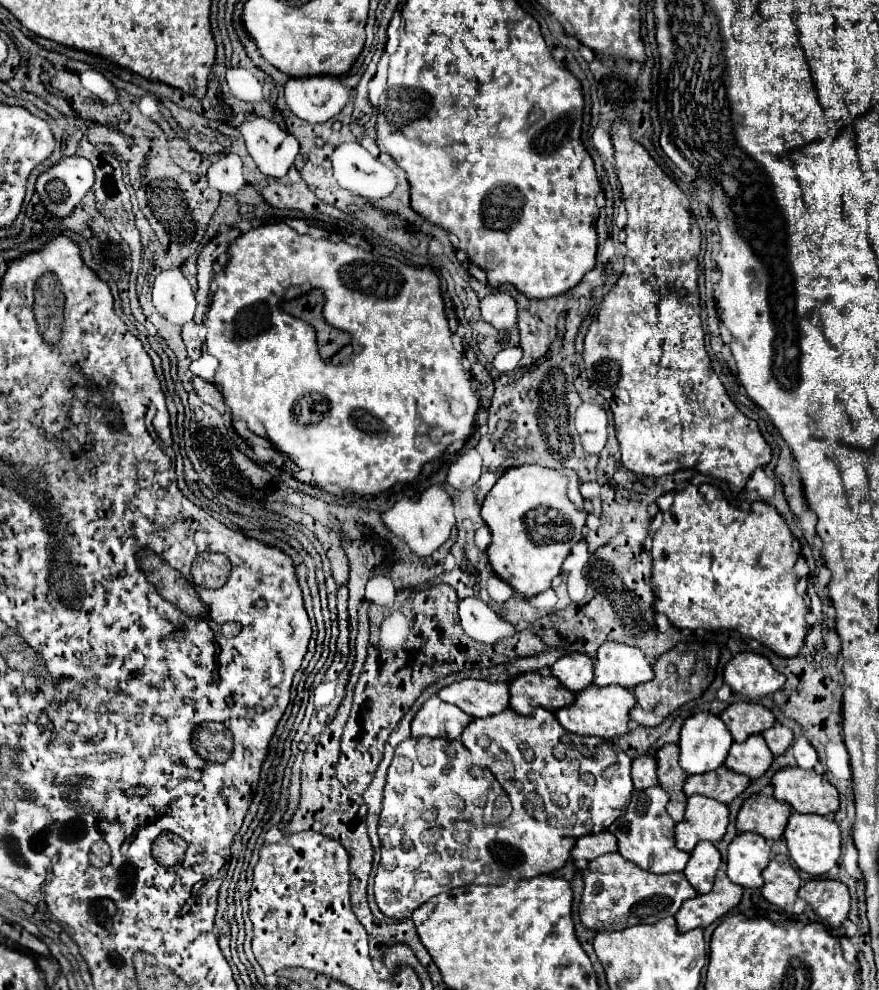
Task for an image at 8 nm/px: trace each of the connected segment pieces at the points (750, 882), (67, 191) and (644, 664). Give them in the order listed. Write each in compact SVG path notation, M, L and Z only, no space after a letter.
M738 834L728 846L726 874L734 884L744 888L760 888L764 884L762 870L768 866L770 856L770 846L760 834Z
M70 156L38 176L36 192L54 218L66 218L94 186L94 168L86 158Z
M604 642L594 658L594 684L596 686L624 686L634 688L652 680L652 664L640 648L622 642Z

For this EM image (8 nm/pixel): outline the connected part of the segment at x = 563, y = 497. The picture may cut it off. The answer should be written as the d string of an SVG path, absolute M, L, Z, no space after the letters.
M538 464L508 468L488 492L482 504L482 518L492 534L486 552L492 572L524 598L550 588L570 548L582 540L586 520L568 498L568 478Z

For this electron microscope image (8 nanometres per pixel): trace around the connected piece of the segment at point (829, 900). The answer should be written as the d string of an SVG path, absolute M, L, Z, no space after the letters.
M816 878L802 884L798 896L806 900L814 912L832 928L838 928L842 920L846 920L850 910L850 894L846 884L828 880L828 878Z

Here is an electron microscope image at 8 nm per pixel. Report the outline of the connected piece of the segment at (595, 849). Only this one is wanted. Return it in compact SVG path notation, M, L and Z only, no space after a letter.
M604 830L600 834L592 834L592 836L582 836L580 840L576 840L574 848L572 848L572 860L594 860L602 854L608 852L616 852L616 838Z

